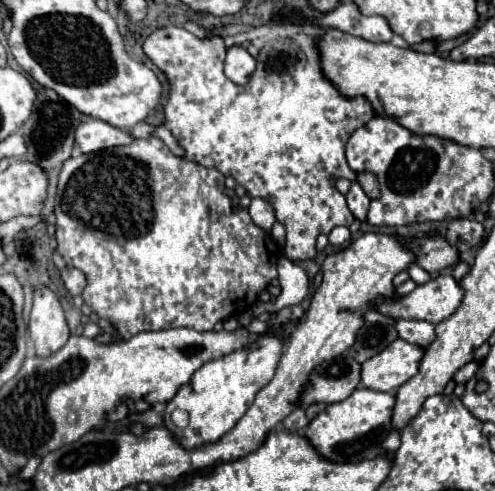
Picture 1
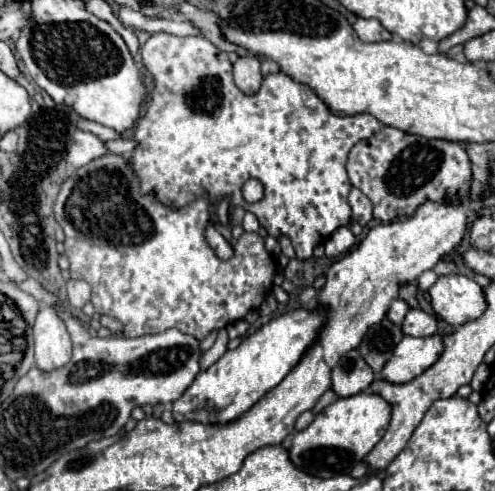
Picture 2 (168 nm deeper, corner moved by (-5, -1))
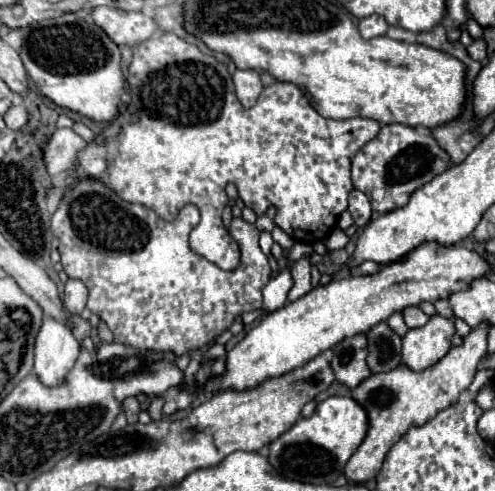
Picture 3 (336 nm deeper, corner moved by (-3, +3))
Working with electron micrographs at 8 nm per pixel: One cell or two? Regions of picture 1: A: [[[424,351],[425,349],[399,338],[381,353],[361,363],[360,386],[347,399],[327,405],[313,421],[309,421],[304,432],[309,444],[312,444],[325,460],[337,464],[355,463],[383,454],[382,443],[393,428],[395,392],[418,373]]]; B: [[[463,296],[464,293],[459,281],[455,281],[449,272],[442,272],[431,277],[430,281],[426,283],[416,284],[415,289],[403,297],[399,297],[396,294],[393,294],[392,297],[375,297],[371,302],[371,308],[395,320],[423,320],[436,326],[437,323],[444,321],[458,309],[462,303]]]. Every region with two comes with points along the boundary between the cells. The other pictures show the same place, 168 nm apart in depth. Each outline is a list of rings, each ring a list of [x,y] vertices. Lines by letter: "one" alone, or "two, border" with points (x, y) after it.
A: two, border (360, 385), (373, 390), (394, 392)
B: one

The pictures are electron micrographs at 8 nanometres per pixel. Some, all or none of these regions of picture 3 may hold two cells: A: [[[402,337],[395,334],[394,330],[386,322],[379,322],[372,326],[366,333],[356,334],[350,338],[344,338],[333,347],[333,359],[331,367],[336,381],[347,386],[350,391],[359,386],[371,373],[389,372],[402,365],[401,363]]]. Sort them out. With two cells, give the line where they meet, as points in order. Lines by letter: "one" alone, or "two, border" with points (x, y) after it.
A: two, border (366, 333), (367, 352), (365, 361), (371, 372)

